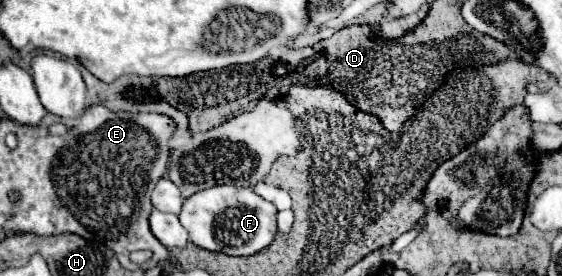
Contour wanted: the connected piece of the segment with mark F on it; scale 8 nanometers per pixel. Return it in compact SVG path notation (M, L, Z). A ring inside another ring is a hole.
M216 185L188 197L180 211L180 223L190 233L194 245L220 251L234 257L254 255L266 249L276 235L276 207L258 197L250 187L236 185Z

